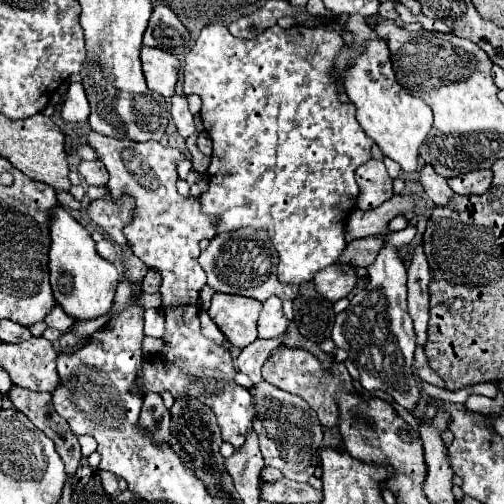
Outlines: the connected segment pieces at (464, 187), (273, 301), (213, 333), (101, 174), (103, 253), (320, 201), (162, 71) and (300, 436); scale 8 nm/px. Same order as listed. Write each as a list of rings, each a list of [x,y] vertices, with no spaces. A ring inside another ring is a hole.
[[[475,170],[469,174],[459,174],[447,178],[447,184],[453,188],[455,194],[483,194],[491,184],[491,170]]]
[[[271,296],[269,300],[263,302],[263,310],[257,320],[259,338],[265,338],[265,340],[279,338],[285,334],[285,330],[287,330],[287,318],[281,308],[281,298]]]
[[[201,312],[199,318],[201,318],[201,332],[203,332],[209,340],[213,340],[215,344],[221,344],[221,346],[225,346],[225,348],[231,348],[231,344],[225,340],[225,336],[223,336],[221,330],[215,326],[215,322],[209,320],[209,314],[207,314],[207,312]]]
[[[83,160],[79,164],[79,174],[87,184],[93,184],[93,186],[105,186],[109,180],[109,172],[105,170],[101,160],[89,160],[89,162]]]
[[[111,240],[97,242],[97,252],[99,252],[101,258],[105,258],[109,262],[115,262],[117,260],[117,248],[115,248],[115,244]]]
[[[335,20],[329,22],[325,28],[289,28],[283,30],[279,26],[267,28],[263,34],[259,34],[253,40],[241,40],[231,36],[231,32],[223,24],[209,24],[201,30],[195,46],[187,52],[185,56],[185,68],[183,68],[183,94],[199,94],[201,96],[201,120],[205,130],[209,132],[213,140],[213,156],[209,164],[209,190],[201,194],[201,206],[203,212],[209,216],[219,216],[221,222],[217,226],[217,232],[231,232],[237,228],[253,226],[253,228],[263,228],[269,232],[273,246],[279,252],[279,278],[285,284],[301,284],[309,282],[319,270],[327,268],[333,264],[341,252],[345,250],[345,222],[355,208],[357,196],[359,196],[359,186],[355,182],[355,170],[357,166],[365,164],[371,158],[371,146],[373,140],[361,130],[361,126],[355,120],[355,108],[351,104],[341,104],[337,98],[337,88],[335,80],[331,76],[333,68],[333,58],[339,54],[339,48],[345,44],[341,38],[343,26],[339,26]]]
[[[143,46],[139,58],[143,64],[147,88],[161,96],[173,96],[177,84],[177,72],[179,72],[177,56],[159,48]]]
[[[265,380],[253,384],[249,392],[253,394],[255,406],[253,428],[259,434],[259,448],[263,452],[265,464],[281,470],[285,478],[307,482],[319,464],[319,450],[323,448],[323,432],[317,414],[309,404],[303,402],[301,396],[283,392]]]

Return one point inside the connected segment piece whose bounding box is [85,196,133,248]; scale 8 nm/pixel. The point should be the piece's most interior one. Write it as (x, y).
(111, 215)

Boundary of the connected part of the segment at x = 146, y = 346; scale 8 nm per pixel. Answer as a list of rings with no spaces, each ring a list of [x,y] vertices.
[[[145,336],[142,342],[142,352],[144,355],[155,354],[165,348],[165,342],[161,338]]]

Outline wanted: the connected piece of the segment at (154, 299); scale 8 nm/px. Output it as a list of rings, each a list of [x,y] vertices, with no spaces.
[[[143,293],[138,299],[137,303],[144,307],[146,310],[149,308],[160,308],[161,295],[159,293]]]

